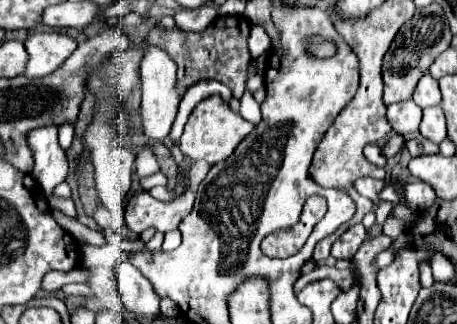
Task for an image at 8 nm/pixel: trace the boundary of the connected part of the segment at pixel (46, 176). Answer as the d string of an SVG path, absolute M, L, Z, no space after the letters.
M44 125L32 129L28 133L28 145L36 161L30 175L42 187L42 191L50 195L54 187L66 179L68 173L68 161L58 143L58 125Z

